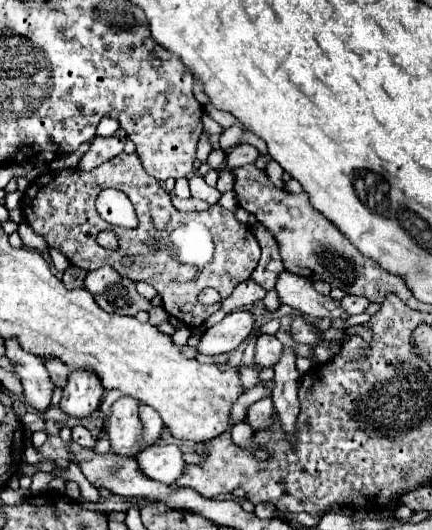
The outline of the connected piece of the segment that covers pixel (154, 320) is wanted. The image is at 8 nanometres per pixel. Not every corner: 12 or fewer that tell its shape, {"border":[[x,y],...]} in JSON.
{"border":[[108,265],[88,271],[84,287],[106,313],[148,311],[150,323],[168,321],[136,291],[136,283]]}

